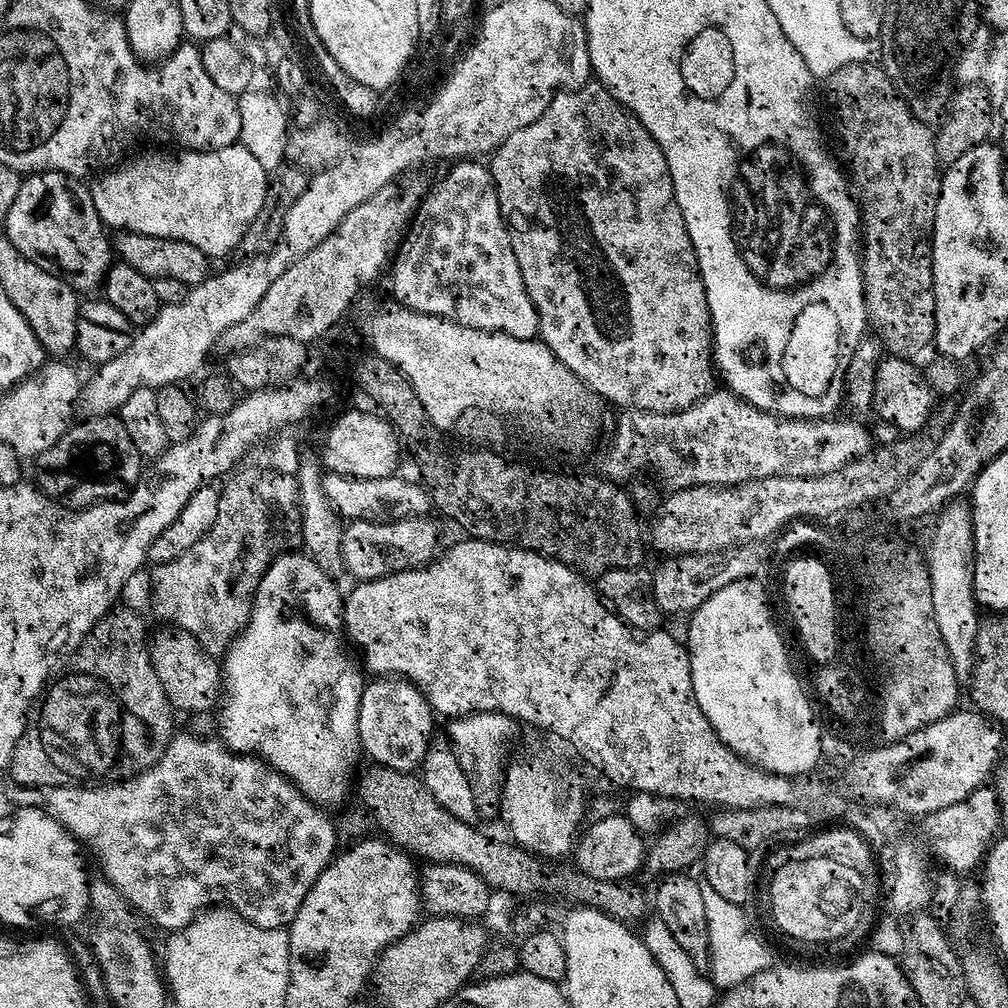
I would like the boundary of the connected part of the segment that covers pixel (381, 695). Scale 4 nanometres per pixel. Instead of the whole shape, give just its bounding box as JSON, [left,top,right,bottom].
[362,674,434,772]

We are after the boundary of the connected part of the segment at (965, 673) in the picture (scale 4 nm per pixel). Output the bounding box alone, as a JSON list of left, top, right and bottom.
[927,503,978,678]

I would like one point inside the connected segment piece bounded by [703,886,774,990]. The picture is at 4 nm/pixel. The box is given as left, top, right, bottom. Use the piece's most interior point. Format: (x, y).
(735, 952)

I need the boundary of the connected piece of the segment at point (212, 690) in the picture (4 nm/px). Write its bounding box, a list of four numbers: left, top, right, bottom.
[151,632,222,712]

